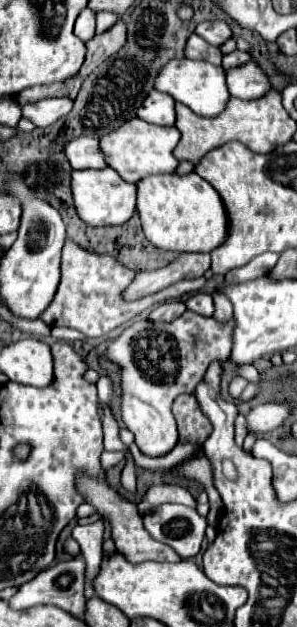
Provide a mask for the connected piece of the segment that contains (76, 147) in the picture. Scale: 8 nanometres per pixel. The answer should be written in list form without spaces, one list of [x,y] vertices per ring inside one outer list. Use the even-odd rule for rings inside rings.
[[[79,137],[73,139],[65,147],[67,159],[73,169],[101,169],[107,167],[105,155],[99,151],[99,141],[93,137]]]

